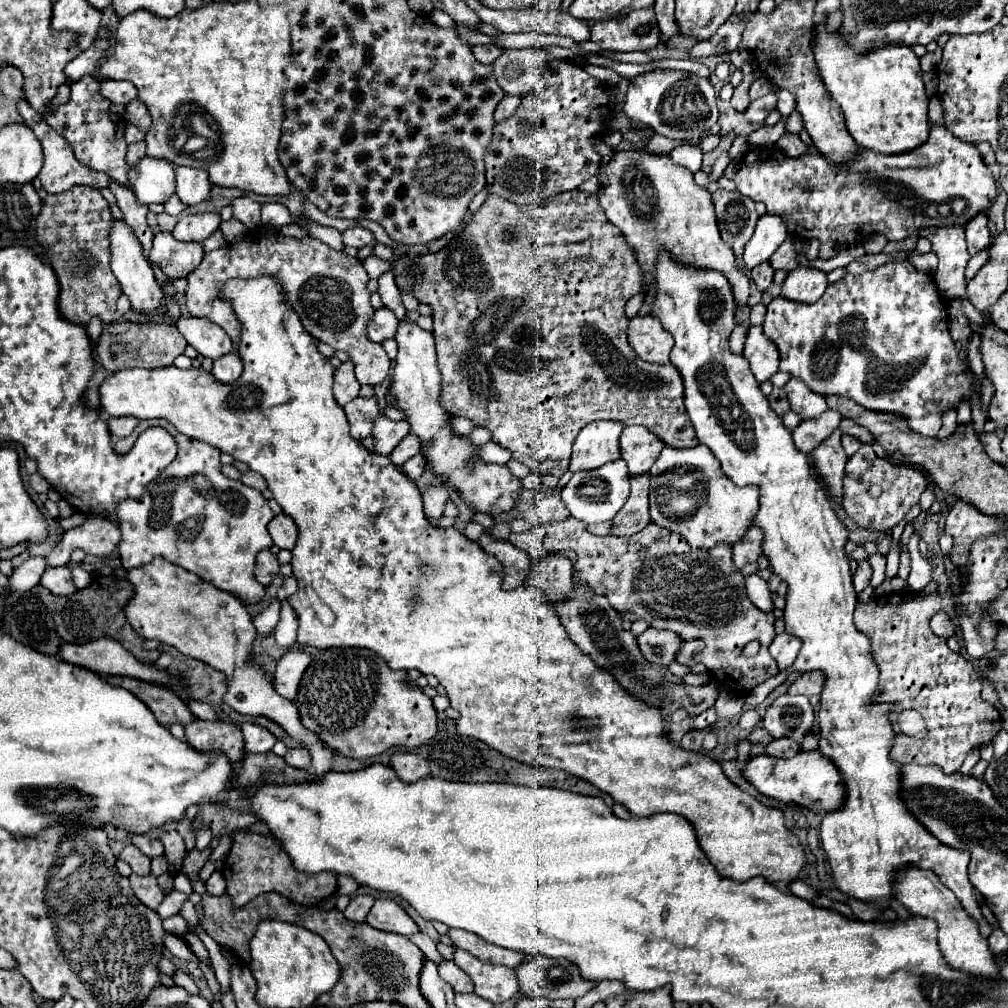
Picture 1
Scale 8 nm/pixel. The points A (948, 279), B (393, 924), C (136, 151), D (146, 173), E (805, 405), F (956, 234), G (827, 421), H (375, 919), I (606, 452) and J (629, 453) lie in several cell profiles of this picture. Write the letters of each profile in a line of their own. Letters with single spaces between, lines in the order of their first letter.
A F
B H
C
D
E
G
I
J

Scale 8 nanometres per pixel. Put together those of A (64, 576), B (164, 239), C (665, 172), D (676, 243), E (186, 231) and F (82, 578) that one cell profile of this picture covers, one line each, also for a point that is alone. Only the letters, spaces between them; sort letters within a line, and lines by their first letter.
A
B
C D
E
F

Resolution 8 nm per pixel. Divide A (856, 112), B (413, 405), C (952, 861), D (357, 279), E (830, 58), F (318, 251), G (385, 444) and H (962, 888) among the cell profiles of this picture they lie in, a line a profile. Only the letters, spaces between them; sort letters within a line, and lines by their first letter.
A E
B
C H
D F
G

